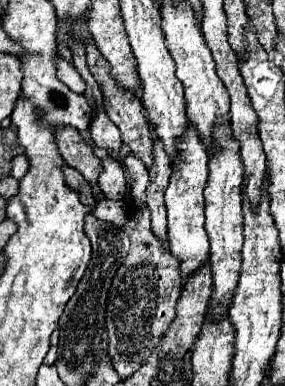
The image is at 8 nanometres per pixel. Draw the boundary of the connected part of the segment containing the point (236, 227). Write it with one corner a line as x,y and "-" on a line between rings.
219,123
215,129
215,139
223,147
213,159
209,159
209,181
205,187
205,231
209,235
211,253
209,265
213,275
213,293
209,299
209,321
219,323
235,287
241,271
241,245
243,245
243,213
241,213
241,183
243,183
243,163
239,157
239,143
235,143
231,127

